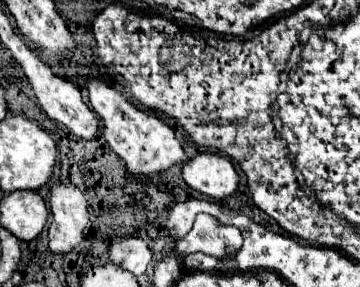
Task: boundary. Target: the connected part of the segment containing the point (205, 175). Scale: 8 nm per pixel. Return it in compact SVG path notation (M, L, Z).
M199 152L189 158L181 166L181 176L193 190L215 200L233 196L239 184L239 176L231 160L215 152Z

